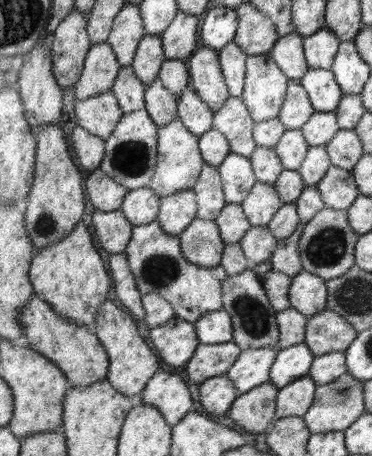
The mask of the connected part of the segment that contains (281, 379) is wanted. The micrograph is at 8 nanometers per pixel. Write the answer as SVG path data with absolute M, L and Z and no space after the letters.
M303 343L280 350L272 362L268 382L280 389L310 370L314 357Z

